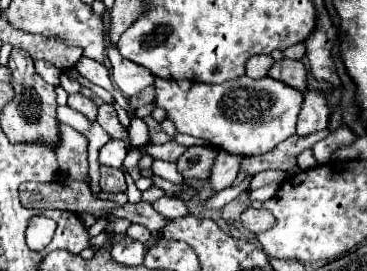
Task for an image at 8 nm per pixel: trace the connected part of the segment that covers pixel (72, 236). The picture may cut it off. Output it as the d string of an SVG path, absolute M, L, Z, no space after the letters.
M49 209L49 217L57 223L55 237L49 243L49 253L57 249L69 249L71 253L79 255L85 247L89 247L87 229L81 225L81 219L77 213Z

